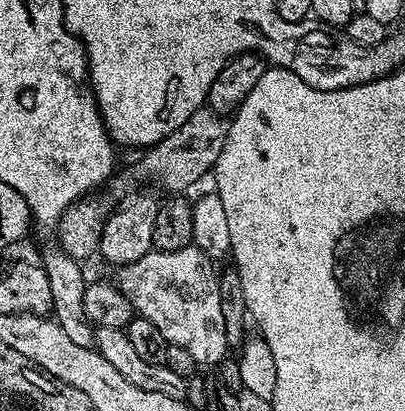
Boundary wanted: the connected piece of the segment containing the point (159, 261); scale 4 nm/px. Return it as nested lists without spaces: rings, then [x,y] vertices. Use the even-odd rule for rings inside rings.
[[[199,247],[180,250],[152,249],[136,262],[117,270],[117,286],[143,319],[151,320],[167,343],[184,349],[198,363],[214,367],[228,353],[219,278],[213,262]]]

